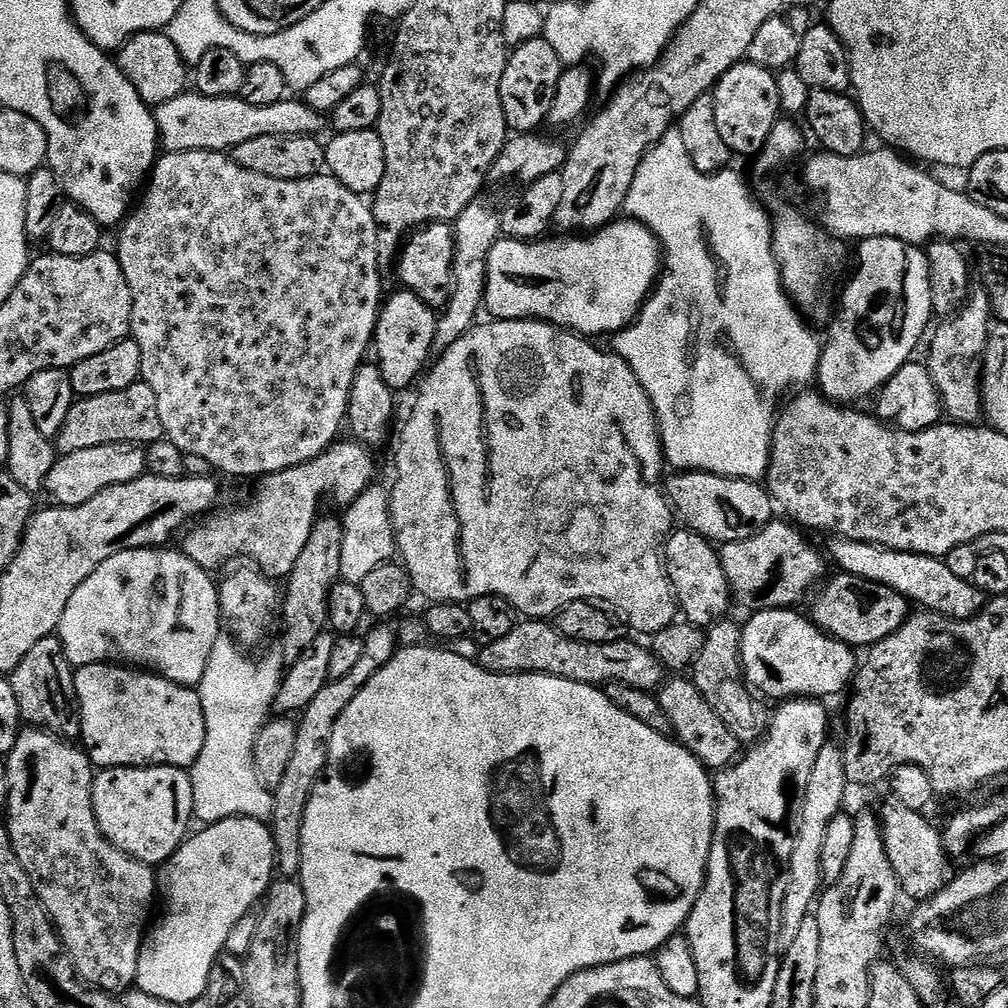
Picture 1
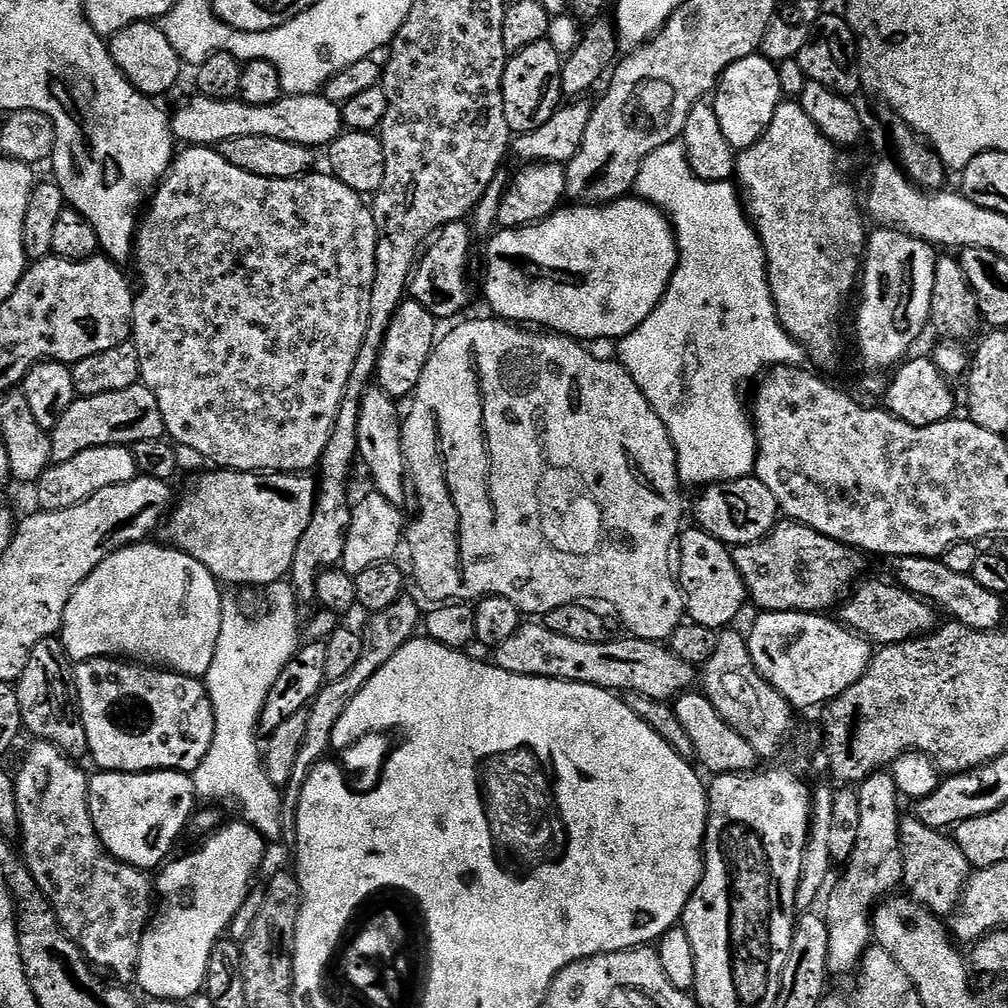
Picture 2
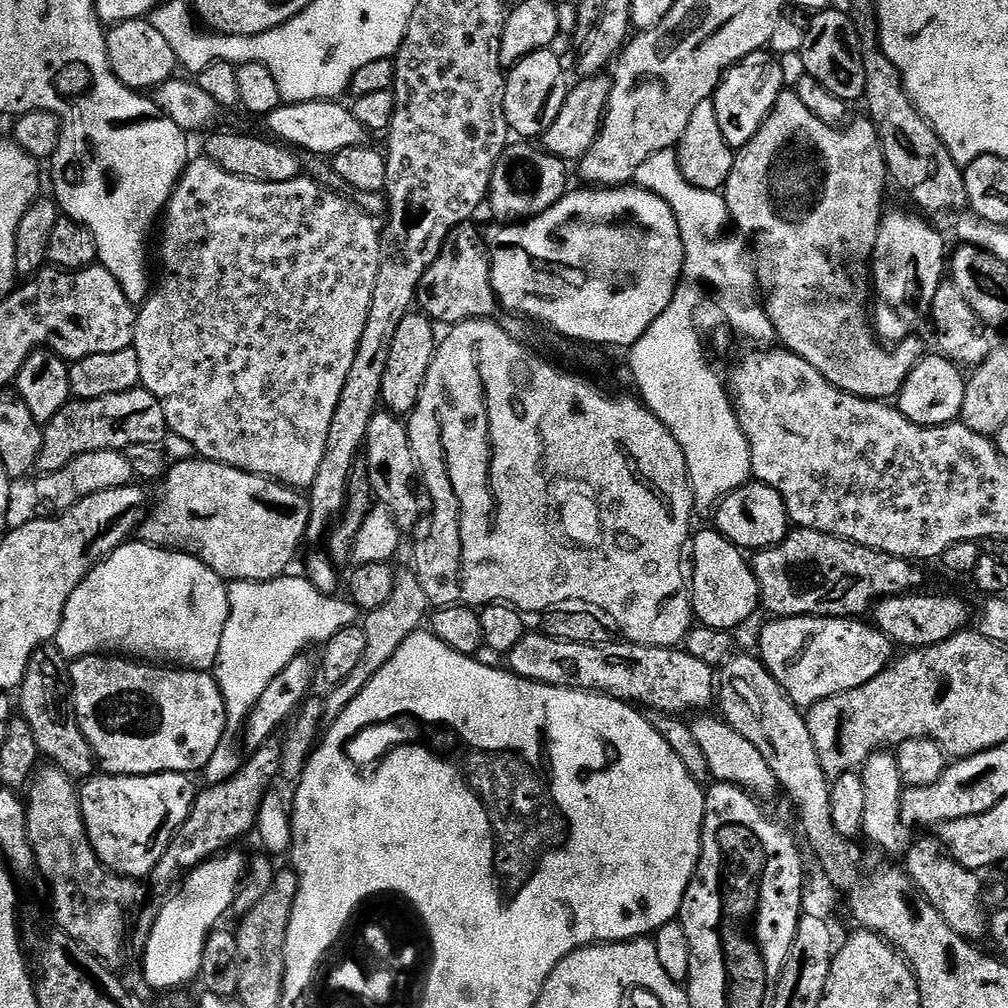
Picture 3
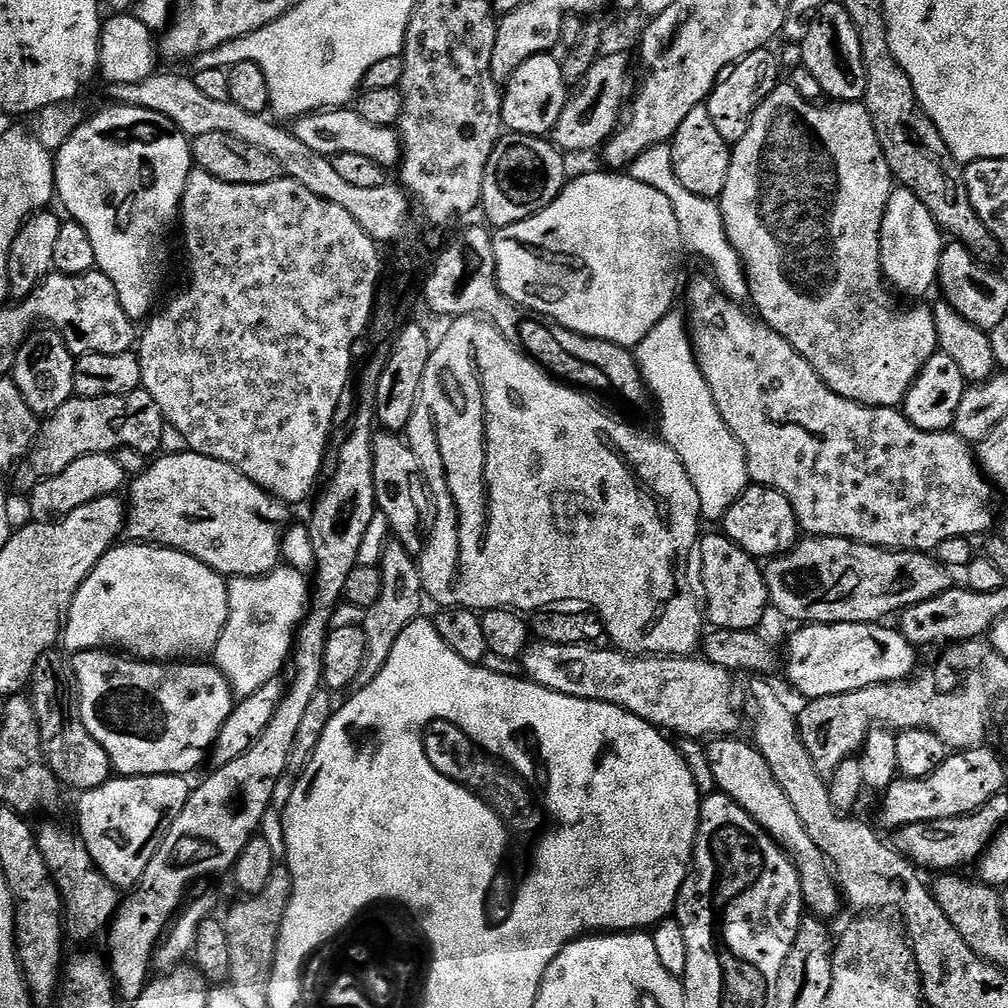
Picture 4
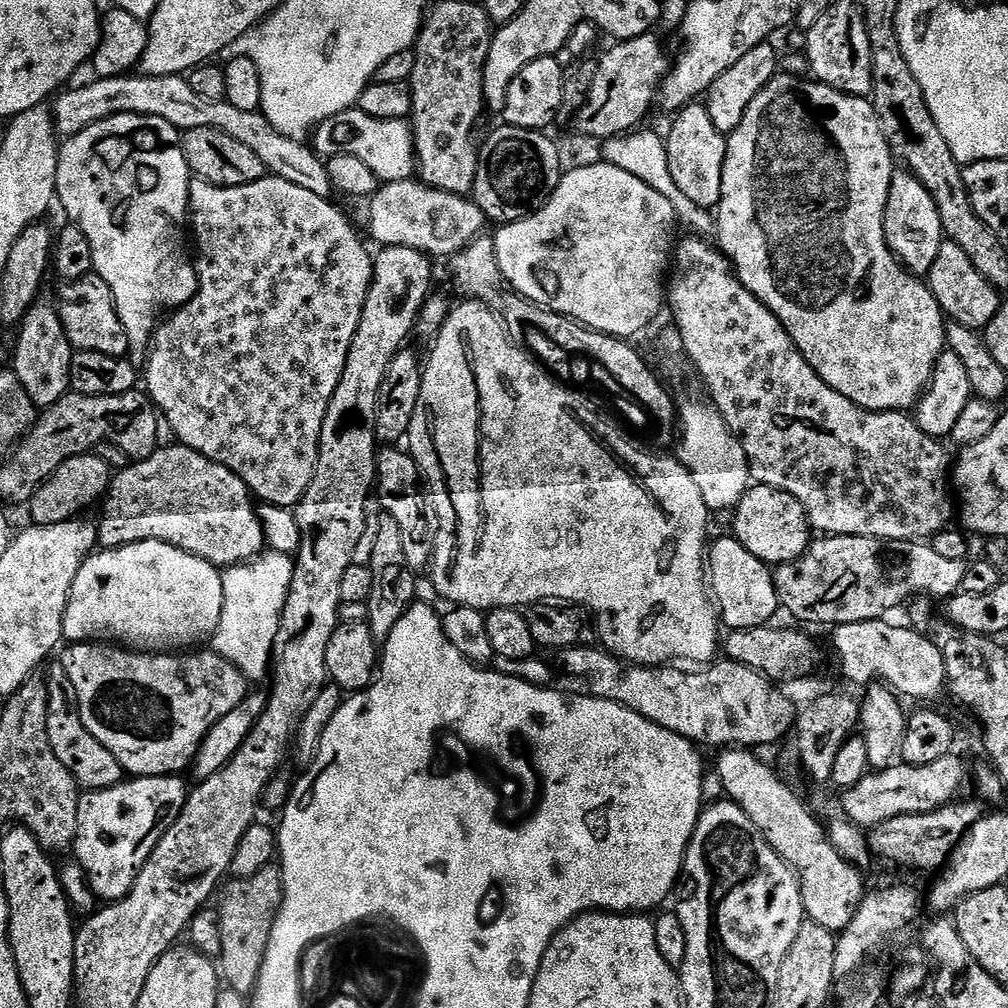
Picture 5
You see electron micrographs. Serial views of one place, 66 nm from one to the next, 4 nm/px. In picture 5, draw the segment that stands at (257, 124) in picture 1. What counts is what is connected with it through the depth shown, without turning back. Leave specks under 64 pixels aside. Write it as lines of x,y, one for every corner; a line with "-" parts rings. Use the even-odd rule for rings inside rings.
359,107
347,108
344,112
326,118
310,136
311,147
321,158
351,154
366,162
370,170
385,184
399,180
411,180
417,171
416,143
408,120
379,120
360,111

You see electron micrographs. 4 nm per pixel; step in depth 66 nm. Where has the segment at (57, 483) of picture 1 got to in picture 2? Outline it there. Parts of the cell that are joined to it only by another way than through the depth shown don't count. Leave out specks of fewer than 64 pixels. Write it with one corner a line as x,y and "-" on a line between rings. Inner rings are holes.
115,444
82,450
82,454
74,454
70,462
48,465
34,485
36,500
40,503
37,505
46,512
66,510
86,502
86,498
98,494
98,490
106,490
106,486
122,486
122,482
135,480
137,475
131,447

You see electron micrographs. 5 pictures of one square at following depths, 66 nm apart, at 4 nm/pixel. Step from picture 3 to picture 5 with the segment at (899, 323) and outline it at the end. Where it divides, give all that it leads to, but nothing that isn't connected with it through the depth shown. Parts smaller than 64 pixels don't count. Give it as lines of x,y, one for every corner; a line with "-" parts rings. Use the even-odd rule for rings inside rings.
907,170
893,171
890,198
886,202
884,229
886,242
896,259
913,276
927,277
930,266
934,266
934,258
938,258
938,250
946,237
942,230
942,222
938,218
938,206
934,206
934,198
930,198
922,182
918,182
918,178
914,178

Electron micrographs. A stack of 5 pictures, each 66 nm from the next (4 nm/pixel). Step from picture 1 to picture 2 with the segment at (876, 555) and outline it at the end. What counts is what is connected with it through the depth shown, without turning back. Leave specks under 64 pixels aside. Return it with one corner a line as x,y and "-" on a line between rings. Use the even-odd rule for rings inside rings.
902,556
895,561
895,583
921,600
931,602
937,609
948,608
949,617
955,618
967,628
976,632
995,629
1001,623
1000,615
1004,612
1005,601
998,594
990,594
990,590
982,590
974,578
966,574
954,574
946,570
943,559
931,556

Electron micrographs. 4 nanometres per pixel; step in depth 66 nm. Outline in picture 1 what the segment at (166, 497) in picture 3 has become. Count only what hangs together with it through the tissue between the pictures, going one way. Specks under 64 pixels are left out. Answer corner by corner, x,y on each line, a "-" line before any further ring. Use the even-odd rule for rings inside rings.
337,442
310,462
287,468
281,472
270,473
269,476
263,477
259,481
260,489
257,490
256,497
249,504
244,504
241,508
217,507
203,517
202,522
189,527
182,536
184,555
189,556
197,566
209,574
215,573
215,568
220,568
223,564
230,563
231,560
240,559
244,560
240,562
247,562
249,565
255,566
273,581
283,581
290,574
290,570
294,570
294,562
298,562
302,549
306,547
306,542
310,538
310,530
314,530
316,521
322,512
320,503
327,496
333,496
341,506
353,504
377,479
376,460
372,456
375,455
362,444

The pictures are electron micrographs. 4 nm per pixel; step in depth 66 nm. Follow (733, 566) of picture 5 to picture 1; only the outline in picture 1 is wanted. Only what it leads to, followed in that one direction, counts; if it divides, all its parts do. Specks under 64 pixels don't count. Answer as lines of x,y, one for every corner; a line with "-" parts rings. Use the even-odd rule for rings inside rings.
673,531
664,546
664,559
679,611
687,623
707,629
729,615
728,607
733,607
734,597
722,570
719,551
709,541
696,532

